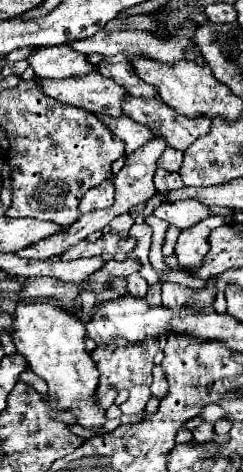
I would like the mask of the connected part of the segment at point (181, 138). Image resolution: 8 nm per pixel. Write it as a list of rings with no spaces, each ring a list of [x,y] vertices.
[[[129,95],[123,111],[137,123],[149,127],[155,135],[161,135],[167,147],[179,151],[185,151],[193,141],[211,131],[209,119],[185,119],[183,115],[177,115],[177,111],[173,111],[171,107],[165,107],[161,99],[137,99]]]

